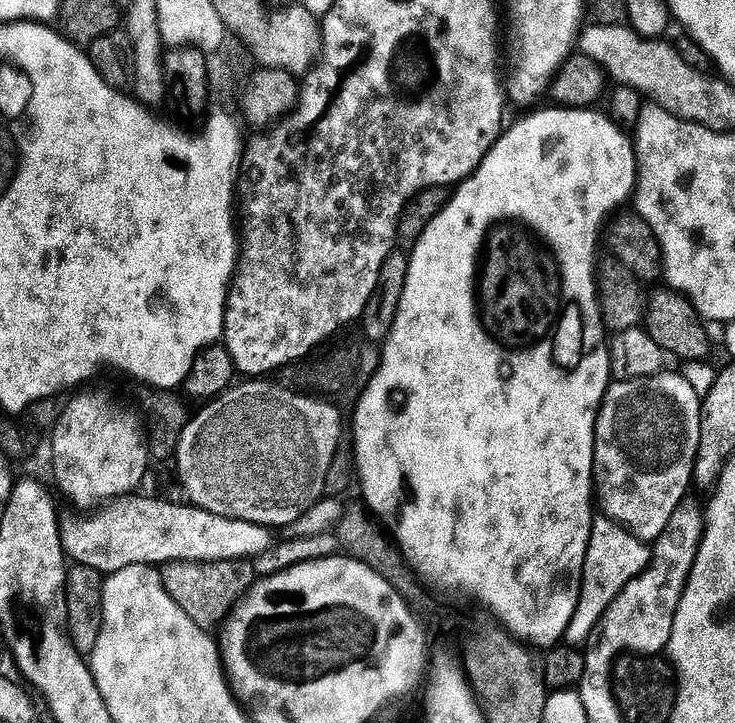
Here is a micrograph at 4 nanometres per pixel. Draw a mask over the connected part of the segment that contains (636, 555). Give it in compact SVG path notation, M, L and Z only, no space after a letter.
M597 515L593 519L590 546L586 550L586 562L584 563L584 581L580 584L580 601L570 626L564 631L564 640L572 646L580 646L585 643L585 640L599 625L604 612L618 598L616 590L643 574L652 560L651 547L648 544L644 545L635 536L635 531L629 530L607 515L604 516Z

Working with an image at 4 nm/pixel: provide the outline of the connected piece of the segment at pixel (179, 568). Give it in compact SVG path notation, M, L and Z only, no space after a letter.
M251 559L213 560L197 562L194 560L176 560L159 569L164 589L186 610L199 628L213 630L241 603L242 597L258 579L258 573Z

